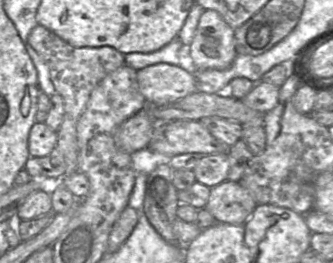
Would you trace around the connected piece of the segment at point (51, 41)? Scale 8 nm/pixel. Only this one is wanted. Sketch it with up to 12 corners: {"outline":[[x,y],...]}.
{"outline":[[42,25],[29,44],[64,101],[55,148],[79,172],[77,123],[93,89],[125,64],[111,46],[75,47]]}

